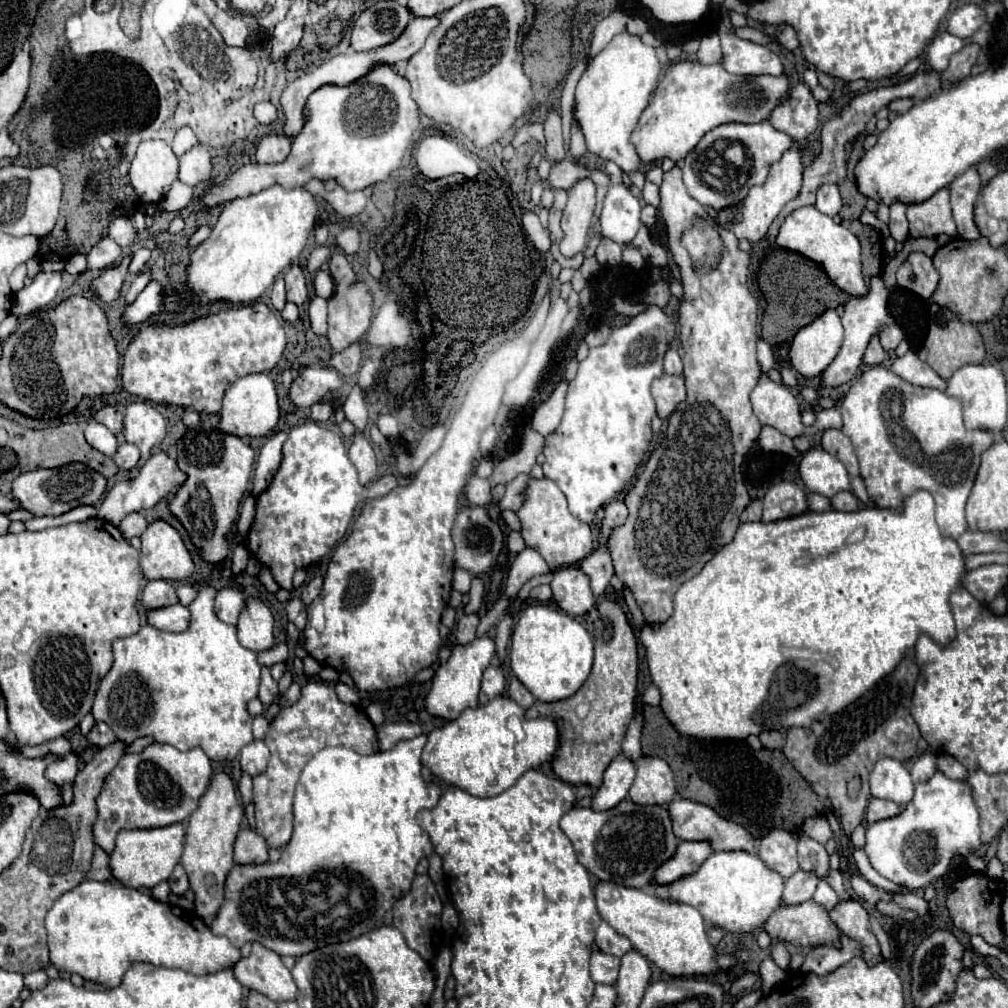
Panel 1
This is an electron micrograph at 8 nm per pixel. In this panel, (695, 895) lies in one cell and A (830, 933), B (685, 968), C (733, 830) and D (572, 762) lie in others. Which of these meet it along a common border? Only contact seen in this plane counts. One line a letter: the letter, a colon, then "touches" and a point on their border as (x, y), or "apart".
A: touches (771, 914)
B: touches (681, 902)
C: touches (734, 850)
D: apart

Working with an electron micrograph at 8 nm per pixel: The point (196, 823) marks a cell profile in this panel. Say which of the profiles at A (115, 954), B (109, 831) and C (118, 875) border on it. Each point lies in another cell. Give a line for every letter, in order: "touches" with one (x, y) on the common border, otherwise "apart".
A: touches (200, 918)
B: touches (200, 798)
C: touches (183, 843)

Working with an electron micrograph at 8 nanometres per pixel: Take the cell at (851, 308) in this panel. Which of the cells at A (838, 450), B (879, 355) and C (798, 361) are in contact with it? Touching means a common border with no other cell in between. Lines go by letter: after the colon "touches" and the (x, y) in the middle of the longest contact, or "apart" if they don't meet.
A: apart
B: touches (867, 347)
C: touches (839, 347)

